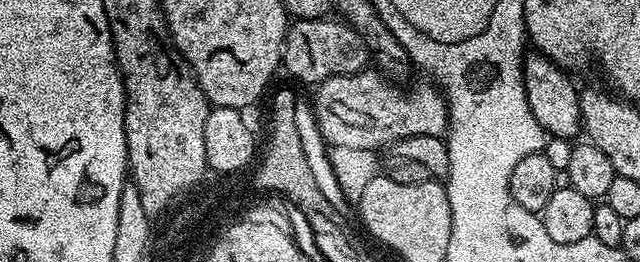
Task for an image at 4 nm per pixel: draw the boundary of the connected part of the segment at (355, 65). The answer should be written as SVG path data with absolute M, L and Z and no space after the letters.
M337 18L297 20L290 23L285 47L281 49L282 65L286 69L289 67L289 72L295 79L306 80L310 86L320 84L329 76L360 72L370 60L369 47L361 41L361 35L350 24Z

